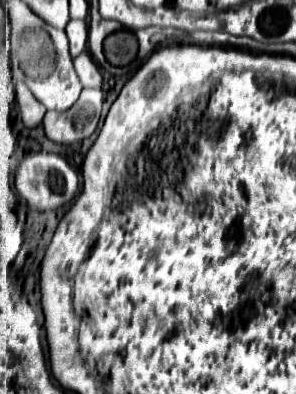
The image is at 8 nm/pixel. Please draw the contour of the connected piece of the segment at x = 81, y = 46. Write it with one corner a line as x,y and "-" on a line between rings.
70,19
65,31
71,43
71,57
77,57
79,53
87,49
88,25
86,19

